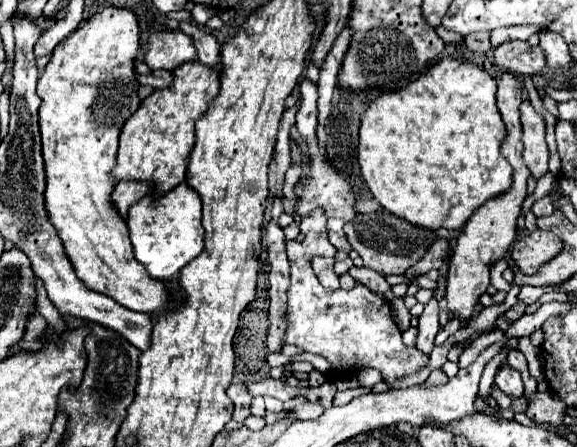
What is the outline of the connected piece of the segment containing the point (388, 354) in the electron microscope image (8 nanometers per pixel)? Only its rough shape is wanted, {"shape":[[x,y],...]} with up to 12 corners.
{"shape":[[325,211],[286,242],[285,343],[335,373],[385,383],[429,355],[403,343],[391,303],[359,281],[327,291],[309,261],[334,257]]}

